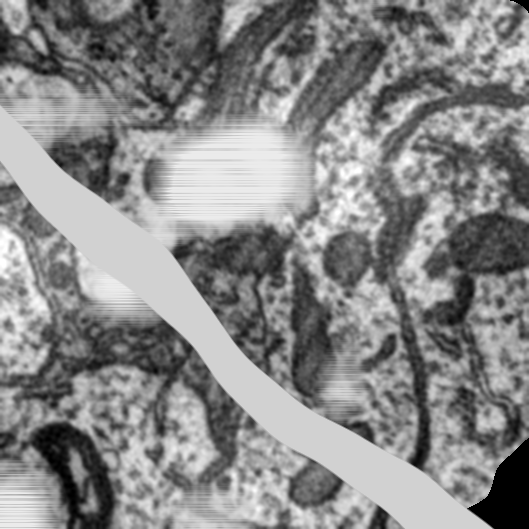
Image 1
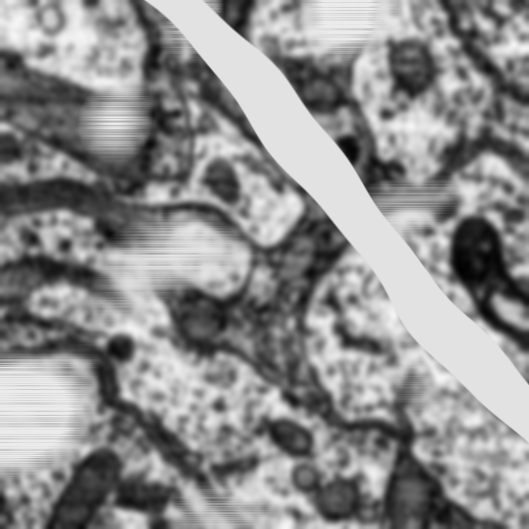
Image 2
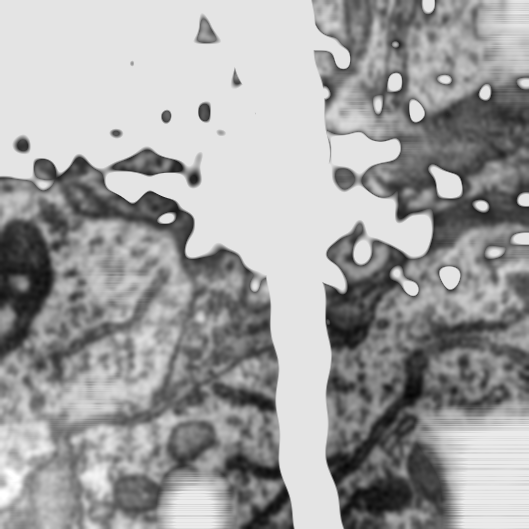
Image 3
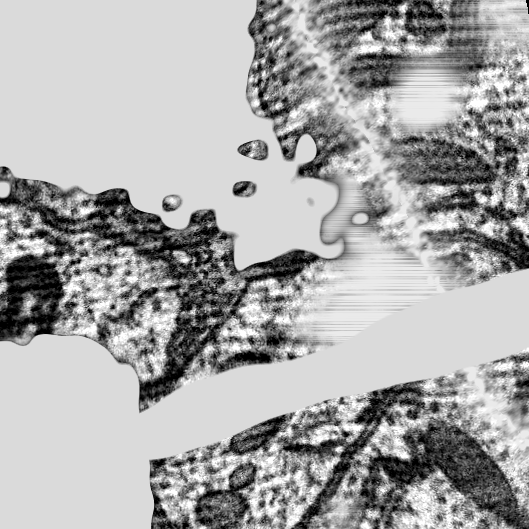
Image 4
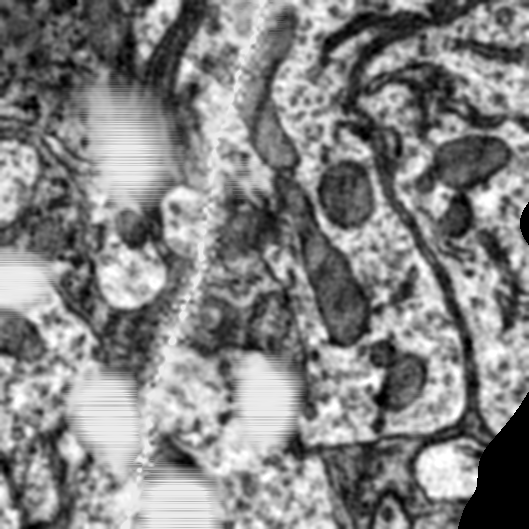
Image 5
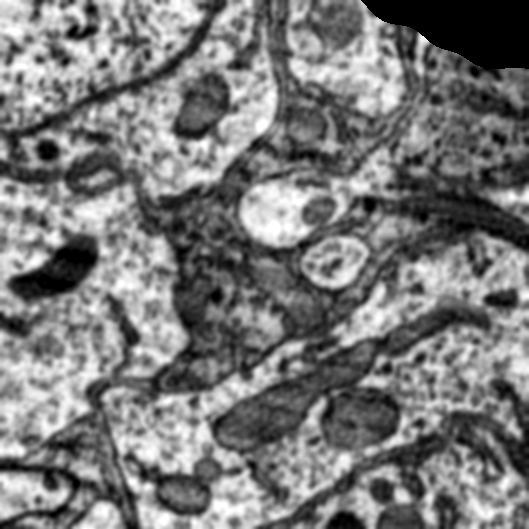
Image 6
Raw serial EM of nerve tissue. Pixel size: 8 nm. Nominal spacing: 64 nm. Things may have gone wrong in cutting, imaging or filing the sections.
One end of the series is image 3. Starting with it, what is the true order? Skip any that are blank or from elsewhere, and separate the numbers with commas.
3, 2, 4, 1, 5, 6

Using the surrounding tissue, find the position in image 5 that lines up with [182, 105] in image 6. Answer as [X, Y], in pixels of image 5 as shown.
[14, 359]

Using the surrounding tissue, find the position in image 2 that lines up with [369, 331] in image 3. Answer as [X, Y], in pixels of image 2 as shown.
[168, 338]

